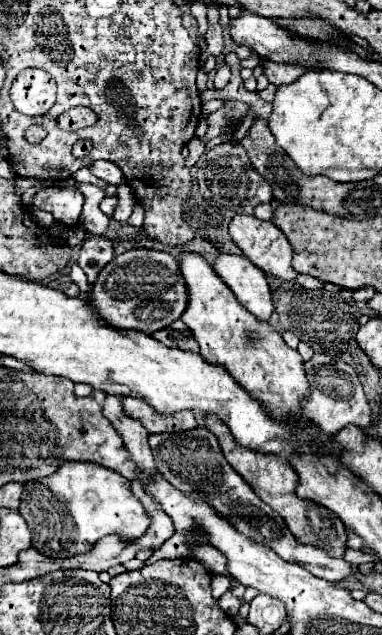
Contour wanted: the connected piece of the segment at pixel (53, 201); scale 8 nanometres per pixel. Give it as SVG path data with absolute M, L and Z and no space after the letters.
M50 186L50 188L38 190L32 198L32 204L38 206L40 210L50 212L56 222L64 226L74 226L78 224L84 196L76 188Z

